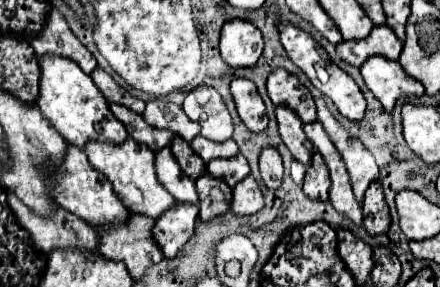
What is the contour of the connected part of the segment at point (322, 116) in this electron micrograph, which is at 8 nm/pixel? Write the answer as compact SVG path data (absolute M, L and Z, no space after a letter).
M322 98L316 100L316 108L318 108L318 120L322 122L326 134L334 142L334 146L340 152L342 160L346 162L346 168L348 168L348 174L350 174L350 182L352 182L352 188L354 188L354 196L362 204L366 188L372 182L378 180L378 164L374 162L372 154L362 146L360 140L348 136L348 132L330 114L330 110L326 108Z

